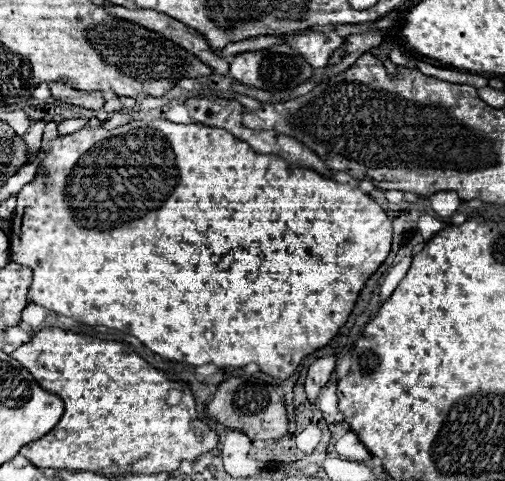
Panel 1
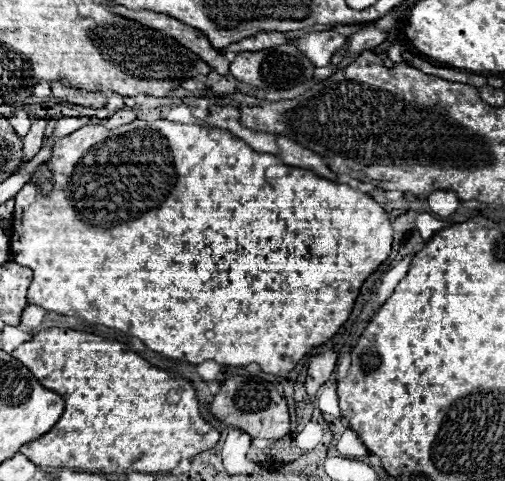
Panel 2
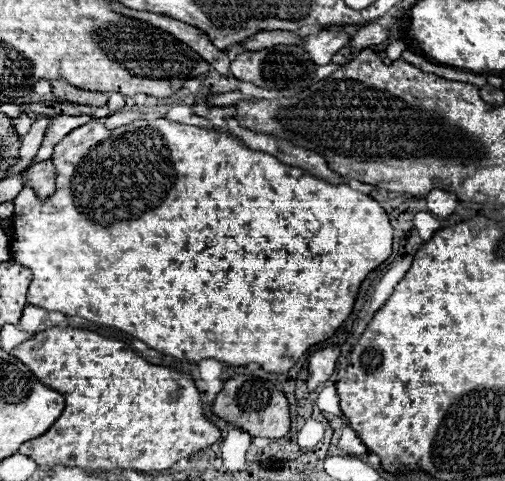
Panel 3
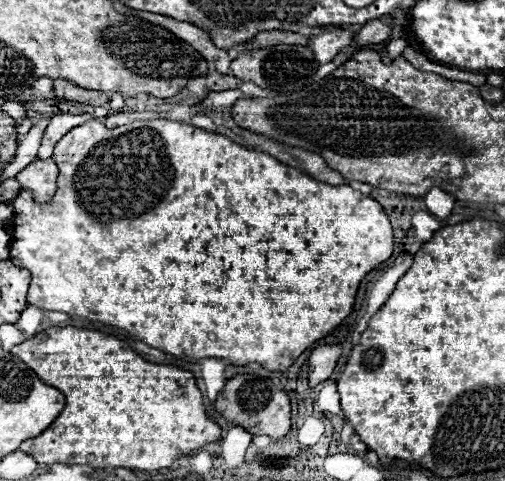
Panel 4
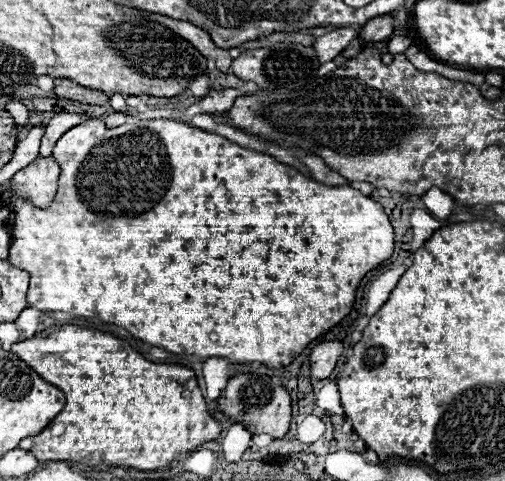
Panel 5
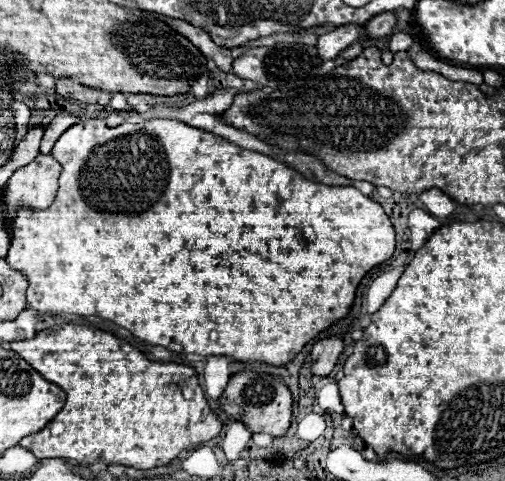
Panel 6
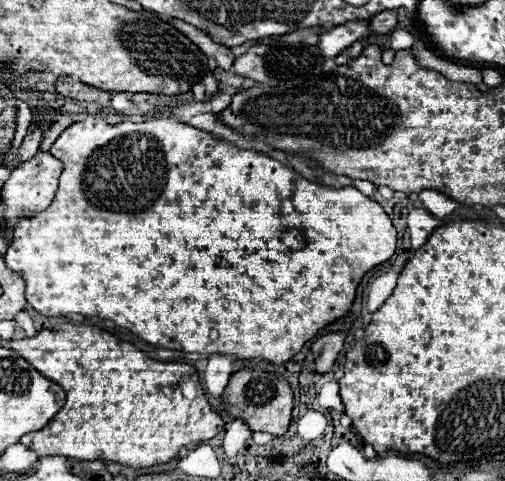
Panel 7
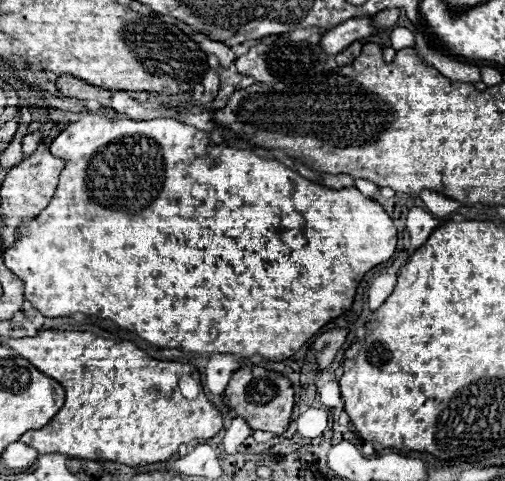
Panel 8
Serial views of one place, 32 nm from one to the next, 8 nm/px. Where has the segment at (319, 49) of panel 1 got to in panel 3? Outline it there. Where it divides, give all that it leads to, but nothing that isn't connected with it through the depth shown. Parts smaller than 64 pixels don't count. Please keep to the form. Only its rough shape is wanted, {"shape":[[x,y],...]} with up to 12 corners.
{"shape":[[320,32],[304,38],[318,66],[350,42],[346,32]]}

